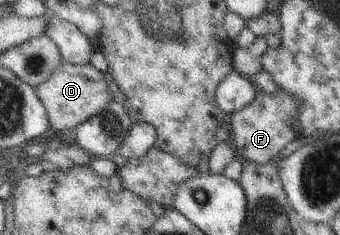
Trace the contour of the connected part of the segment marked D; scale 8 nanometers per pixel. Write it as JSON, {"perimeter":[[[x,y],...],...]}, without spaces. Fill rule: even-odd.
{"perimeter":[[[64,60],[56,67],[50,80],[36,88],[36,94],[46,107],[50,132],[62,135],[71,135],[83,122],[96,116],[107,104],[115,101],[103,73],[90,63],[75,65]]]}

